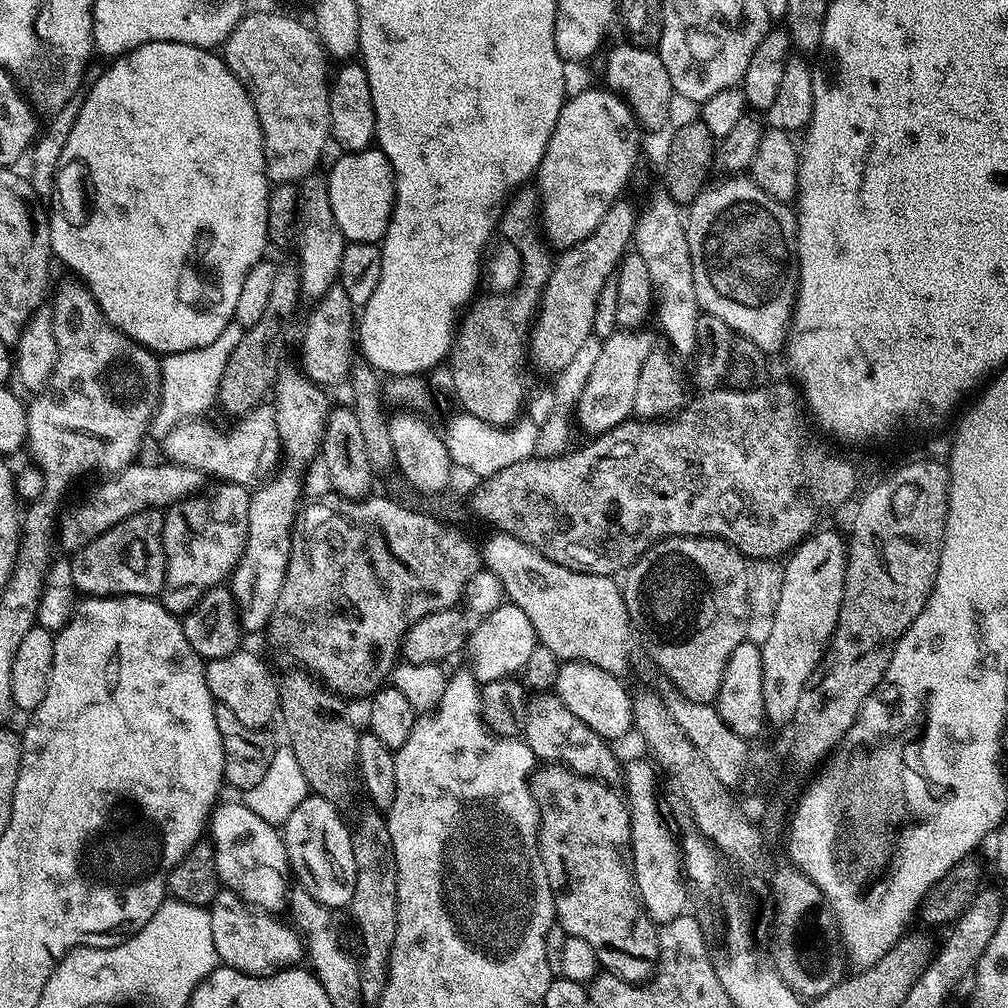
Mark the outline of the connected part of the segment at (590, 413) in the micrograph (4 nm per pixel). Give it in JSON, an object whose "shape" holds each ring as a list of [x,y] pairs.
{"shape":[[[618,330],[610,338],[599,341],[595,349],[594,366],[590,378],[582,389],[574,411],[574,420],[580,423],[589,437],[595,438],[614,426],[624,423],[633,415],[634,394],[638,390],[638,374],[642,374],[642,362],[650,354],[654,340],[648,330]]]}

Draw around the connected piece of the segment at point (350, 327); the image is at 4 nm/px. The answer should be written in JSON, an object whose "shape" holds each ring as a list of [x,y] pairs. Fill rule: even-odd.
{"shape":[[[339,282],[333,284],[321,300],[315,303],[308,326],[304,330],[304,342],[300,354],[304,365],[302,370],[316,384],[340,384],[349,379],[352,366],[358,356],[358,312],[350,302],[346,290]]]}

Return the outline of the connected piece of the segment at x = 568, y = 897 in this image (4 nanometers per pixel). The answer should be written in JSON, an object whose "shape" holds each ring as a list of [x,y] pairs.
{"shape":[[[545,763],[533,771],[528,781],[540,815],[538,843],[556,907],[555,923],[561,924],[568,935],[584,939],[598,954],[603,971],[638,984],[647,981],[658,967],[660,932],[648,916],[636,885],[628,805],[625,797],[612,788],[605,781],[579,776],[562,764]]]}

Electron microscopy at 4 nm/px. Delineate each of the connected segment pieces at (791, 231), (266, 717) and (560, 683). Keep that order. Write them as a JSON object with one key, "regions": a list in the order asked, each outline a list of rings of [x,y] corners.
{"regions":[[[[728,178],[725,184],[705,187],[695,201],[686,208],[686,238],[690,246],[690,262],[694,266],[694,294],[701,309],[714,318],[722,318],[736,336],[744,336],[765,354],[773,354],[785,347],[786,337],[792,322],[792,310],[796,307],[796,290],[800,282],[800,262],[796,251],[796,214],[789,205],[770,198],[751,178]]],[[[237,650],[230,653],[229,656],[223,656],[217,660],[210,660],[205,663],[204,673],[206,674],[206,686],[210,690],[213,701],[216,704],[225,704],[236,717],[242,721],[242,726],[250,726],[261,730],[267,729],[268,723],[272,719],[277,719],[280,711],[280,689],[278,687],[277,677],[272,677],[272,672],[255,656],[252,652]]],[[[570,660],[557,667],[554,691],[577,718],[582,718],[582,722],[586,722],[586,726],[594,730],[594,734],[598,734],[603,740],[615,742],[622,739],[627,732],[631,733],[634,728],[632,696],[624,689],[624,682],[613,672],[581,660]]]]}

